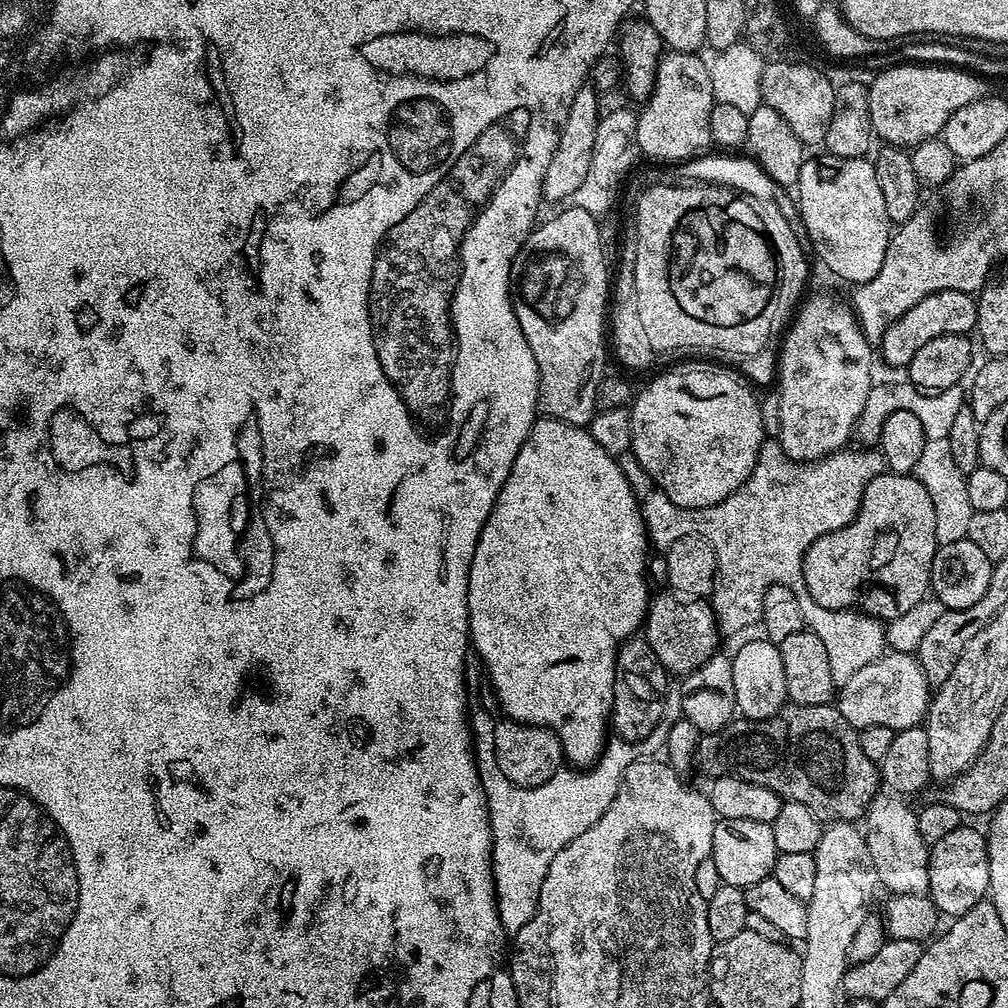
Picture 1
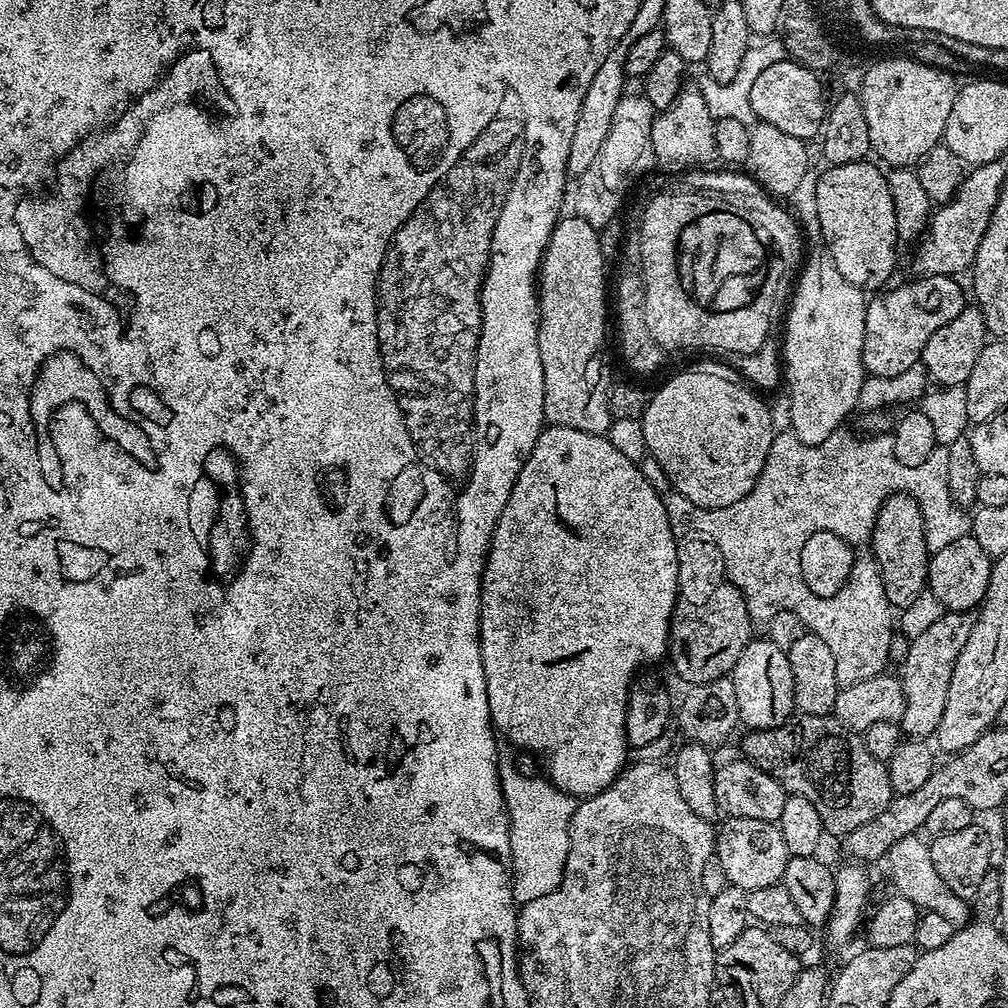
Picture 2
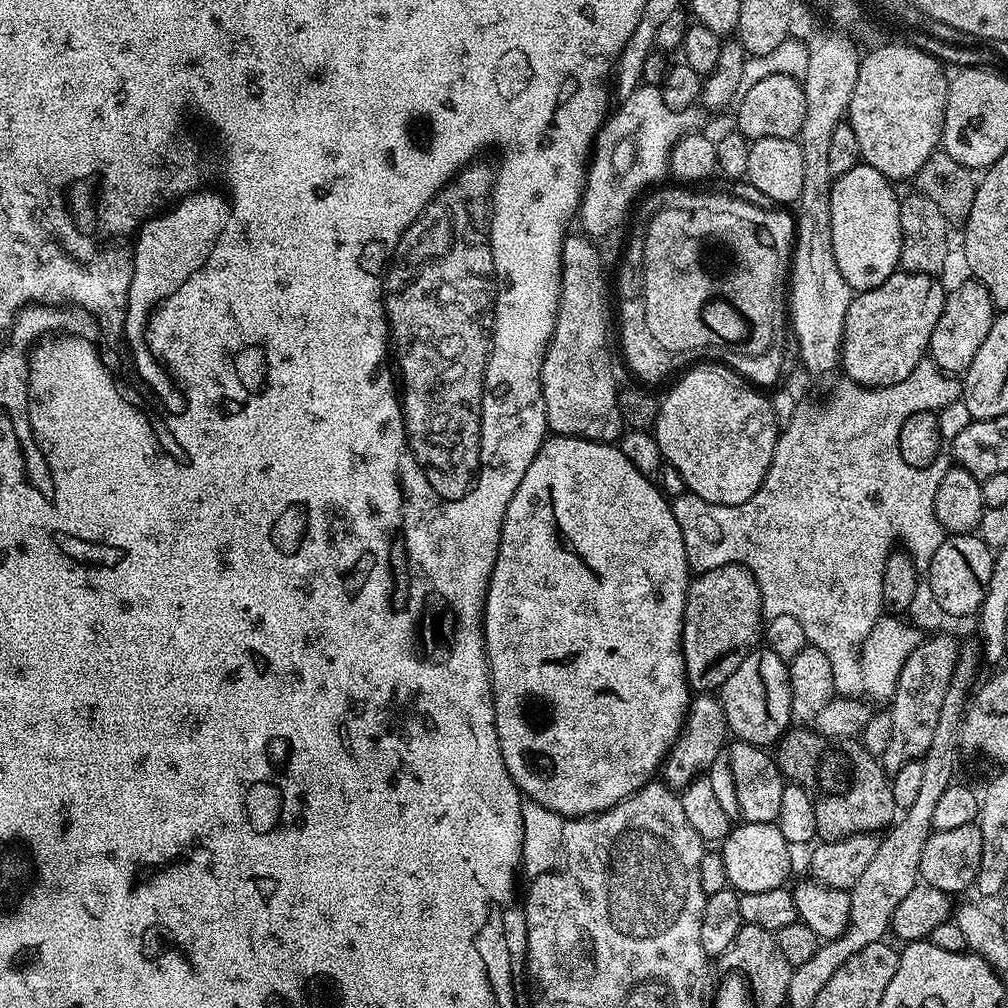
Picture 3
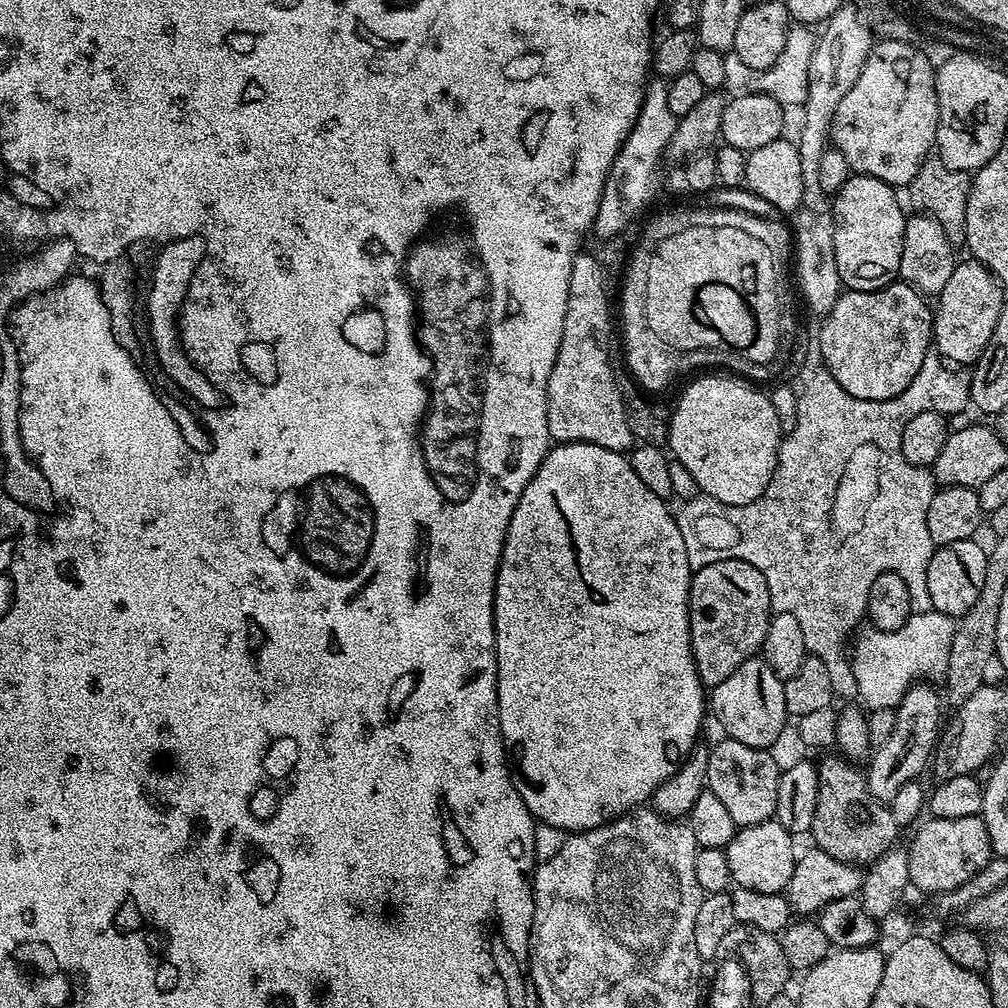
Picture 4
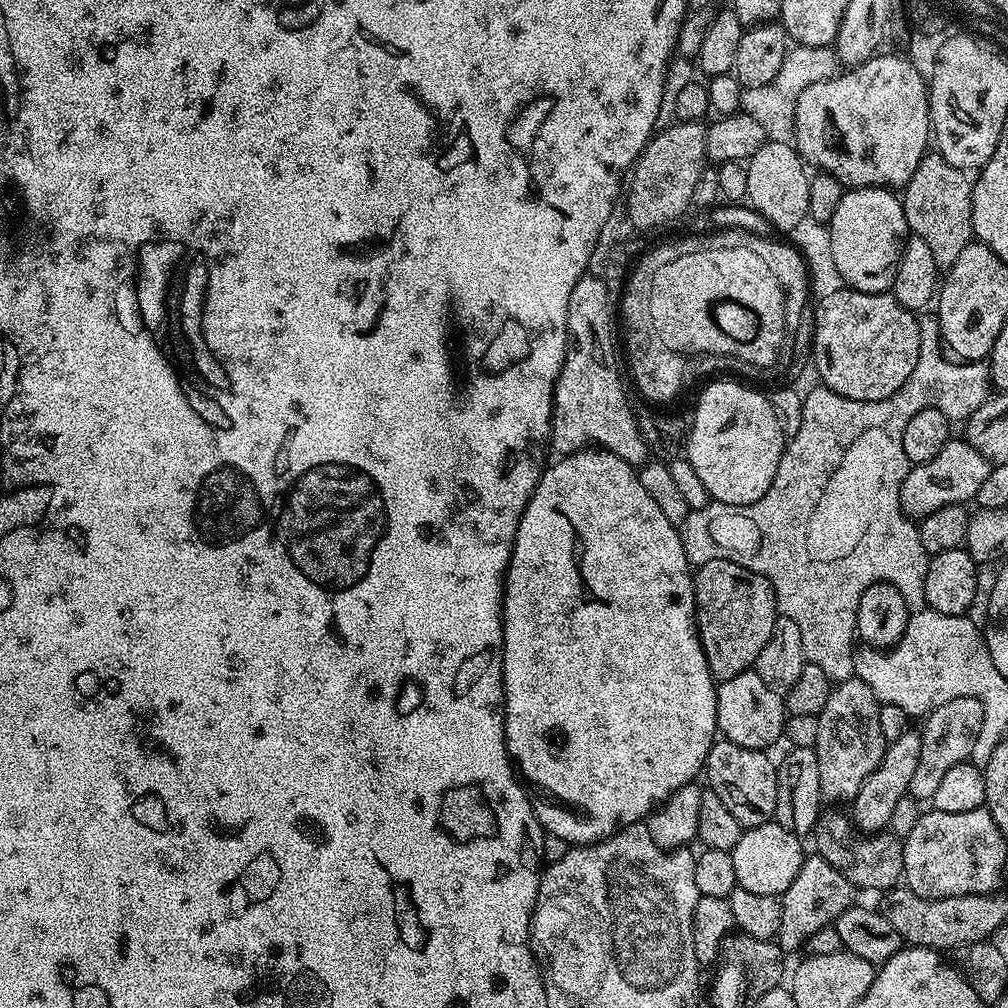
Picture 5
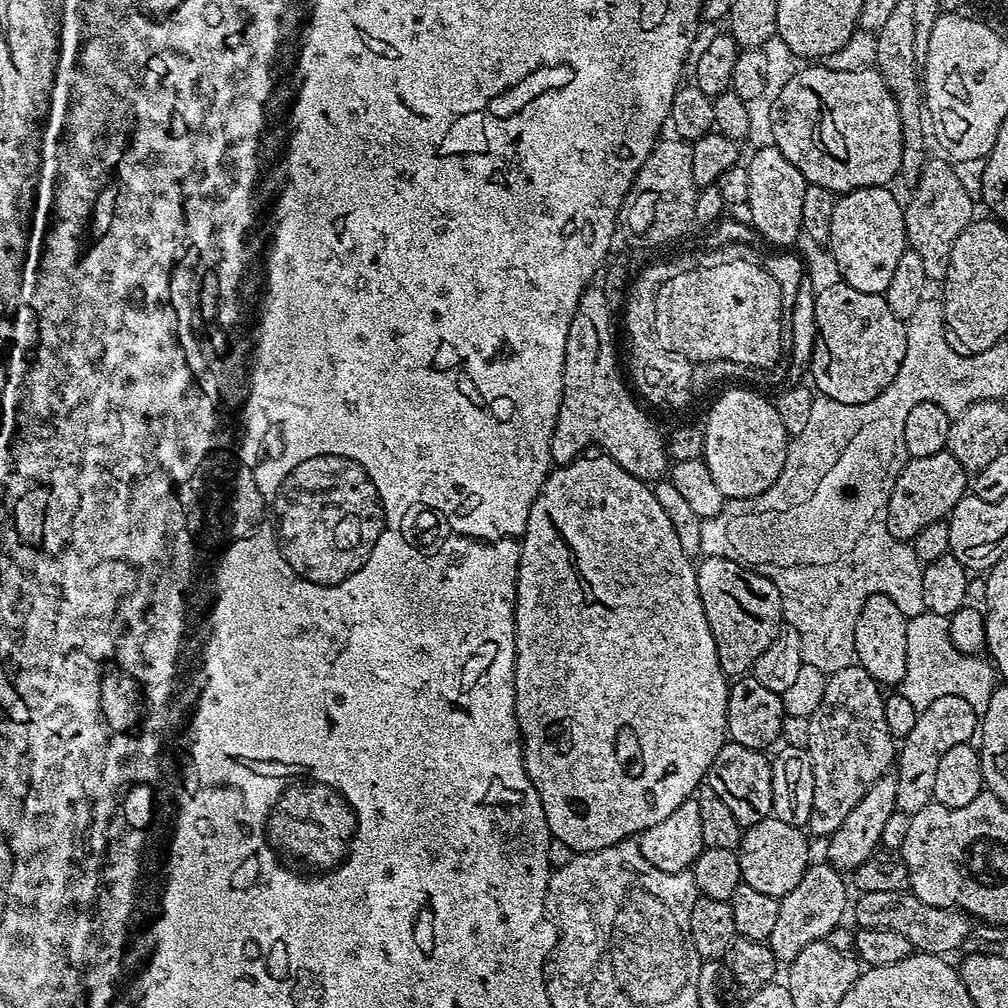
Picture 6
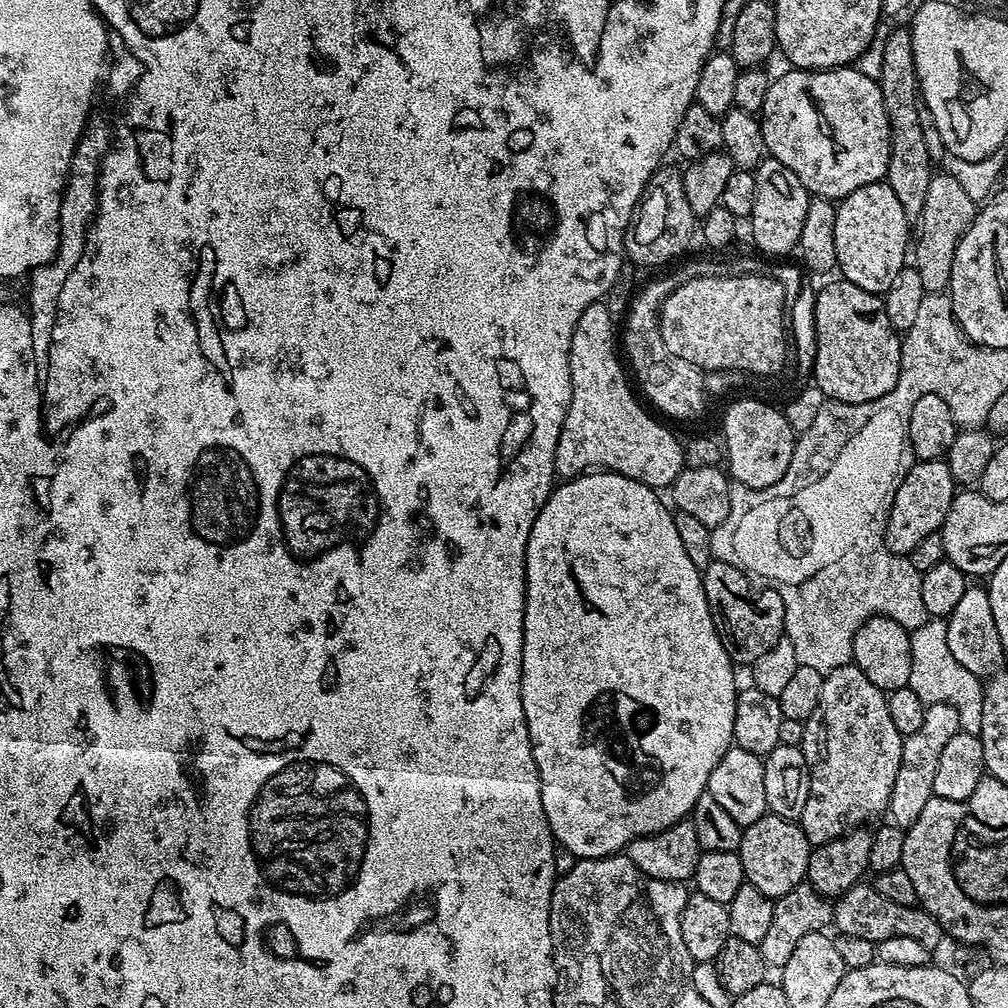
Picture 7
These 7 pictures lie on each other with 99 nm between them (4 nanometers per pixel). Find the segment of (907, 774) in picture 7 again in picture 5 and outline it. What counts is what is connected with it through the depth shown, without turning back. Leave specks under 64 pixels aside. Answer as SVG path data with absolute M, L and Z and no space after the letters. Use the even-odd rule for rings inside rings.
M954 698L954 702L946 702L929 712L923 724L924 745L918 758L918 767L910 778L908 796L919 802L928 802L931 801L934 790L938 790L938 785L942 783L946 770L950 770L950 766L965 763L971 757L968 755L975 750L976 743L978 748L985 731L986 717L982 710L982 702L974 698Z

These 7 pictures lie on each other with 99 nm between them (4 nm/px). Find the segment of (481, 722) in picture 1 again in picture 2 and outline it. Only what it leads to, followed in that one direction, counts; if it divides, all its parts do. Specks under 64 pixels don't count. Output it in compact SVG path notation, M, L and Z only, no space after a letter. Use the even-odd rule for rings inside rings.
M519 769L506 774L500 789L508 804L510 854L512 863L512 897L523 906L550 894L564 881L564 867L570 850L570 822L576 813L577 801L558 790L547 779L531 780Z

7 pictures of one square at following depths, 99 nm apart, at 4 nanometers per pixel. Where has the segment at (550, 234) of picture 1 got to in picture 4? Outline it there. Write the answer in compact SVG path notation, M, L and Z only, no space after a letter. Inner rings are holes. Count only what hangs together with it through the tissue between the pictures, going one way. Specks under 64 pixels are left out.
M576 255L570 270L562 342L548 383L548 434L562 444L593 444L627 453L634 441L626 422L618 376L612 373L612 360L608 357L612 324L614 328L614 308L608 305L610 279L595 255L584 255Z

